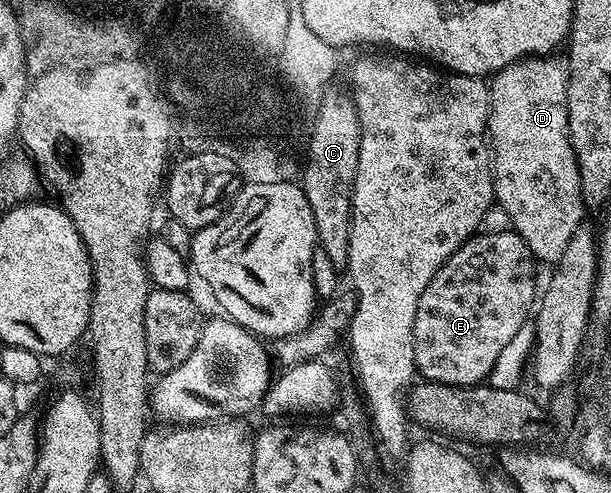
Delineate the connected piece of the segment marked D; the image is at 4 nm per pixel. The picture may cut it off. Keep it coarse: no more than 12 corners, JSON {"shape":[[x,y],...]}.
{"shape":[[555,55],[490,78],[495,201],[558,255],[584,224]]}

